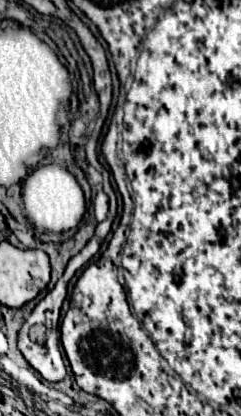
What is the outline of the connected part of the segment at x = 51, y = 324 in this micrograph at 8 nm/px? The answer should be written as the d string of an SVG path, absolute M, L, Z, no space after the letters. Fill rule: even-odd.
M45 303L43 307L37 305L19 331L19 349L29 365L37 369L45 381L63 381L67 369L59 351L59 311L45 307ZM37 323L45 325L45 343L35 343L27 335Z

